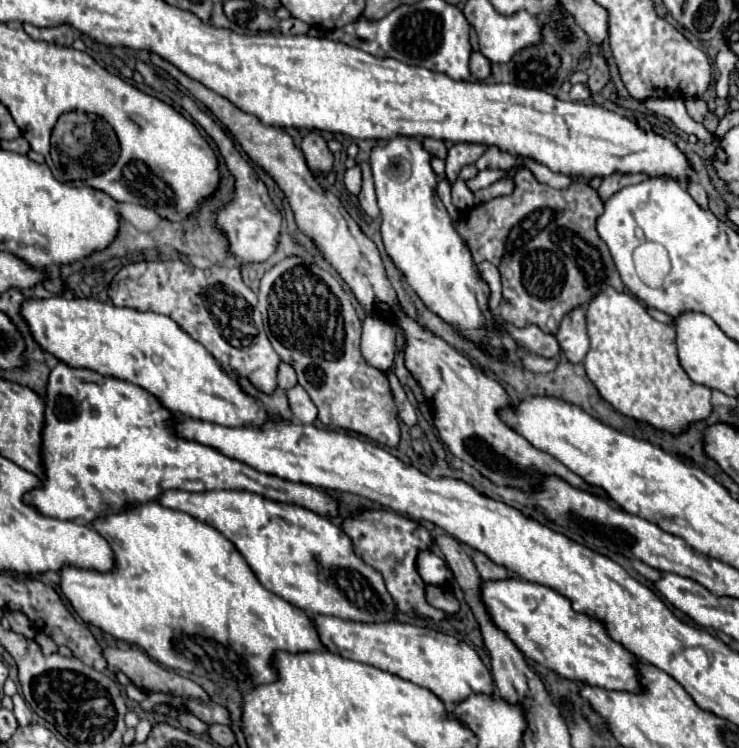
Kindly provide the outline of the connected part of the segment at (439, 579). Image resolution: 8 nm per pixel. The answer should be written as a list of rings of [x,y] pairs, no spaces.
[[[432,549],[418,553],[416,569],[418,569],[418,573],[426,585],[436,585],[436,583],[444,585],[444,583],[454,579],[454,573],[446,565],[446,561],[440,555],[436,555]]]

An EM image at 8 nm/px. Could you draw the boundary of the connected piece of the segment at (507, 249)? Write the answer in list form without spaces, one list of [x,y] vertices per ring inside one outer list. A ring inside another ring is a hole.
[[[522,169],[514,177],[514,193],[470,207],[462,213],[456,229],[460,231],[464,243],[468,243],[474,263],[496,263],[504,281],[504,301],[500,305],[502,317],[516,327],[538,325],[544,333],[556,333],[556,327],[566,311],[590,301],[604,287],[610,285],[616,291],[624,291],[624,283],[618,281],[618,271],[614,267],[610,251],[596,231],[596,219],[602,213],[604,205],[598,193],[586,185],[586,181],[576,181],[568,189],[558,191],[544,183],[538,183],[528,169]],[[550,203],[552,217],[540,217],[542,209],[550,207]],[[524,221],[528,221],[528,233],[514,233],[514,229],[518,229]]]

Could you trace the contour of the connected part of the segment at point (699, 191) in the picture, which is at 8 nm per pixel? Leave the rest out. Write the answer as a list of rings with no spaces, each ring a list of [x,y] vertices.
[[[688,181],[688,193],[692,195],[692,199],[702,207],[702,209],[708,209],[708,197],[706,197],[706,191],[698,185],[698,181]]]

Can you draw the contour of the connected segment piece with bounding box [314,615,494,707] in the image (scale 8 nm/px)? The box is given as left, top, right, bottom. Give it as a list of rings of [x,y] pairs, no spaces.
[[[318,615],[314,617],[314,625],[320,633],[322,643],[330,653],[340,657],[360,661],[366,665],[374,665],[382,671],[394,673],[406,681],[412,681],[420,687],[436,693],[448,707],[454,707],[468,699],[474,693],[494,695],[494,681],[488,667],[482,663],[480,655],[464,641],[428,629],[416,627],[408,623],[356,623],[344,621],[338,617]]]

